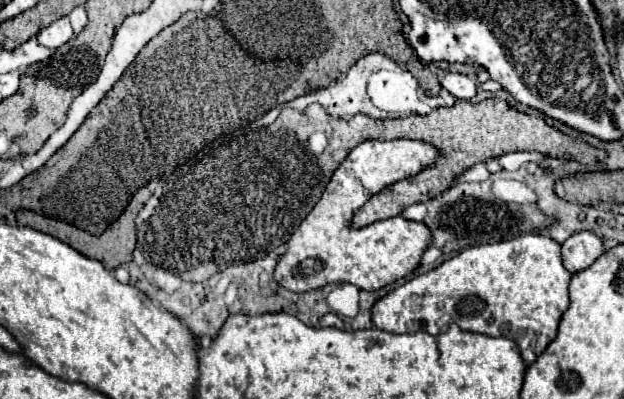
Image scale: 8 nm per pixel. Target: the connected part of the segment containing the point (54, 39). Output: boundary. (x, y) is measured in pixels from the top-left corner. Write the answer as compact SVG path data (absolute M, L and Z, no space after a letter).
M61 17L57 21L53 21L49 27L45 27L43 31L39 31L37 35L37 41L49 49L57 49L61 47L63 43L67 43L71 37L73 37L73 27L71 27L71 21L69 17Z

